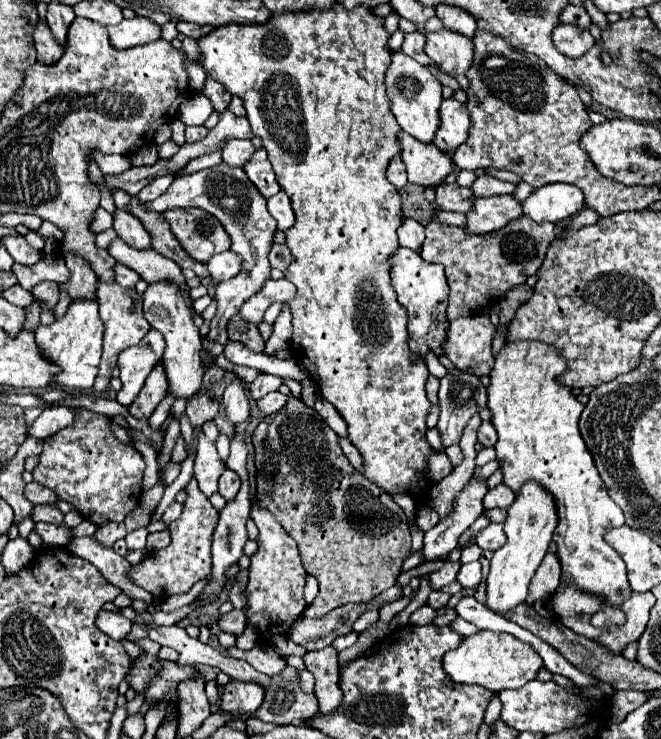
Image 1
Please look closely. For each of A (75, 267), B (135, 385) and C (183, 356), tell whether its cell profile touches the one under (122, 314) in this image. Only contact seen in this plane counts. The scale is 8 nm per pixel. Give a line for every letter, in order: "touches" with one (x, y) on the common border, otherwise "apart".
A: touches (96, 288)
B: touches (130, 346)
C: touches (143, 313)

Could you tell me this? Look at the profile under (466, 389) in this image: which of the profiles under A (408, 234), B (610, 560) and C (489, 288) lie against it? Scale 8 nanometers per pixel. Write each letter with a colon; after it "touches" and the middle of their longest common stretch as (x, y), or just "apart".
A: apart
B: touches (486, 397)
C: apart

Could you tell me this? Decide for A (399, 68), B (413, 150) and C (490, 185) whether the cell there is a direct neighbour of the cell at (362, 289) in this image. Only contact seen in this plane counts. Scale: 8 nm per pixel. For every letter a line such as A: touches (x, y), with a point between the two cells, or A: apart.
A: touches (388, 96)
B: touches (399, 143)
C: apart

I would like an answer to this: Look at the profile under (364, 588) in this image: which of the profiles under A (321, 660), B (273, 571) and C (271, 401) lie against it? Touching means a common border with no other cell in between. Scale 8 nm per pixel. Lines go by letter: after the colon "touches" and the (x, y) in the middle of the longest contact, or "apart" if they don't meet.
A: apart
B: touches (284, 531)
C: touches (280, 410)

